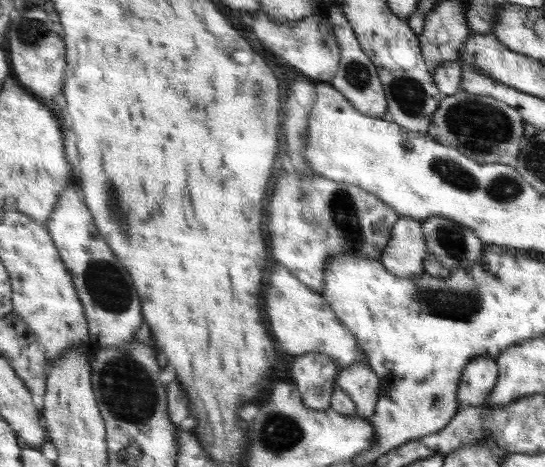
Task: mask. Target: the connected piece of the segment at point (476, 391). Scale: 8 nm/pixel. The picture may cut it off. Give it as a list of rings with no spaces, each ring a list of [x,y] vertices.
[[[488,355],[474,357],[461,375],[457,390],[457,401],[462,408],[482,407],[486,398],[492,394],[498,379],[500,368]]]

